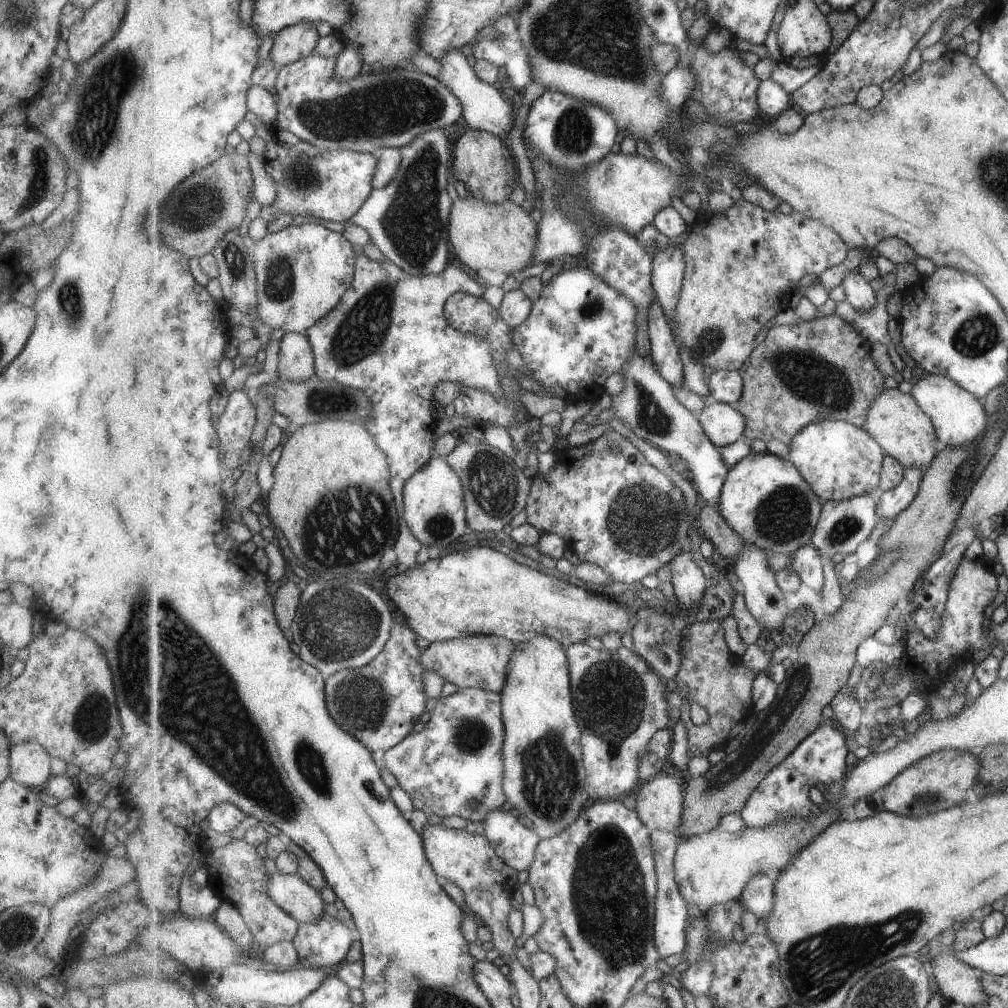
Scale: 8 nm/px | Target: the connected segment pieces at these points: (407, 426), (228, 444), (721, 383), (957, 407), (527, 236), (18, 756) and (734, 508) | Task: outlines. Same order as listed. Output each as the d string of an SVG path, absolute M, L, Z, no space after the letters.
M364 253L356 258L355 280L339 304L304 330L312 344L316 358L316 375L324 381L335 381L343 386L363 391L370 400L371 412L363 426L370 430L376 443L388 454L392 474L391 486L401 515L404 507L404 486L408 480L432 459L437 436L437 419L433 408L437 403L434 390L443 381L466 382L477 390L493 393L499 399L504 394L500 374L493 360L494 348L487 339L473 333L462 333L445 316L446 302L453 293L465 291L484 297L486 288L461 271L454 262L443 272L417 276L405 272L389 260L379 264Z
M243 388L233 391L227 408L216 425L226 471L237 467L241 452L252 444L251 436L256 430L257 421L258 407L253 406L247 392L243 392Z
M714 371L710 375L711 401L737 404L745 392L744 378L740 371Z
M929 373L913 385L911 394L917 399L919 406L932 418L938 440L945 446L968 445L968 442L977 441L983 436L986 428L984 408L981 408L979 400L975 400L969 391L957 386L952 378Z
M471 195L465 199L457 198L450 214L449 228L450 244L458 259L475 271L488 268L515 276L533 265L540 226L525 208L511 200L496 205Z
M35 741L14 744L10 747L8 778L34 790L42 790L50 779L50 756Z
M767 452L751 453L730 468L716 508L745 541L756 544L767 552L790 555L811 542L824 504L802 472L789 459Z

